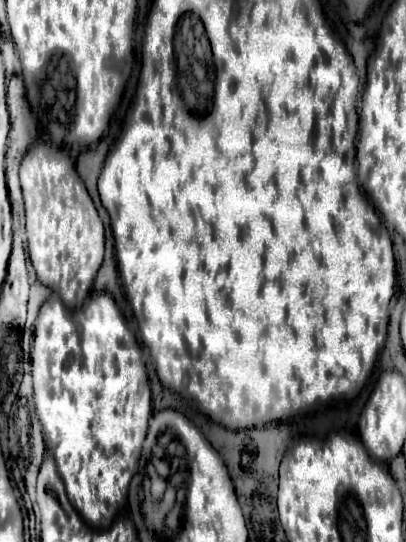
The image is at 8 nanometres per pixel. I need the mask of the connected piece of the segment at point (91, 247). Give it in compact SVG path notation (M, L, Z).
M48 144L32 146L22 160L19 179L26 202L28 254L36 276L58 292L68 310L78 310L90 294L104 258L104 226L94 202L76 174L72 158Z

